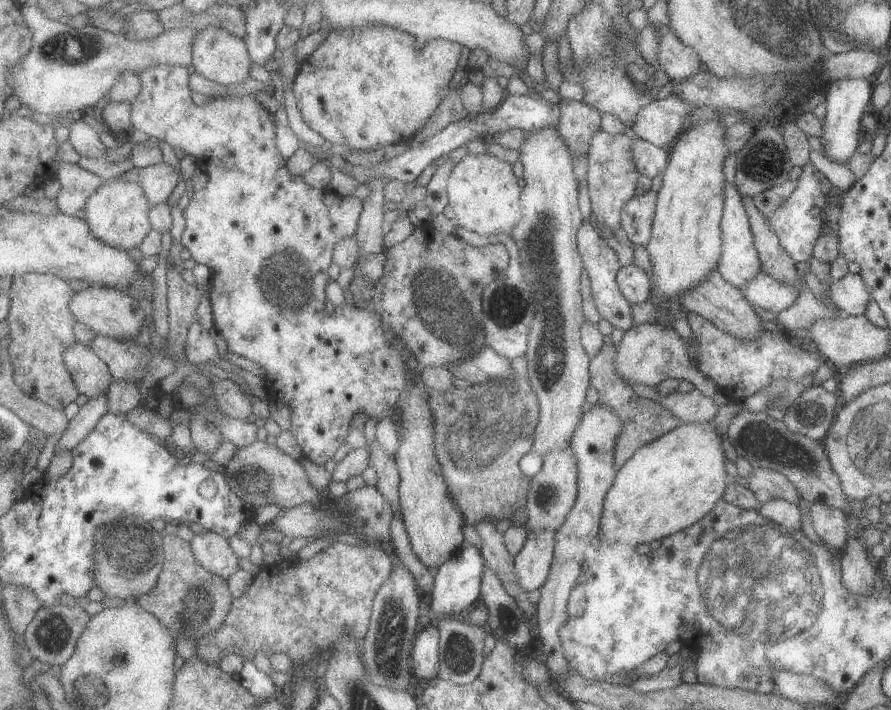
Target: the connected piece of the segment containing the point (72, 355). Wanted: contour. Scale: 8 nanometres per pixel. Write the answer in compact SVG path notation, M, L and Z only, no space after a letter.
M77 341L67 347L65 360L78 389L89 399L107 392L115 381L109 365L90 344Z

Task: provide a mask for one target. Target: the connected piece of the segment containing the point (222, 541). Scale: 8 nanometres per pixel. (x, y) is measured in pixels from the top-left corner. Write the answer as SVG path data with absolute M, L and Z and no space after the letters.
M209 531L196 535L191 544L194 555L209 572L227 579L239 570L240 556L233 550L227 537Z

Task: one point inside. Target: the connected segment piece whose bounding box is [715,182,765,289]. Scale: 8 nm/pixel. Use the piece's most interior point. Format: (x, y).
(738, 262)

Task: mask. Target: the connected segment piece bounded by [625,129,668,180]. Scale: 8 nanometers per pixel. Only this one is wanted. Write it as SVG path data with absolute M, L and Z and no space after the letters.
M629 129L625 130L625 134L632 140L632 155L638 174L651 180L657 174L661 175L668 161L665 150L636 137Z

